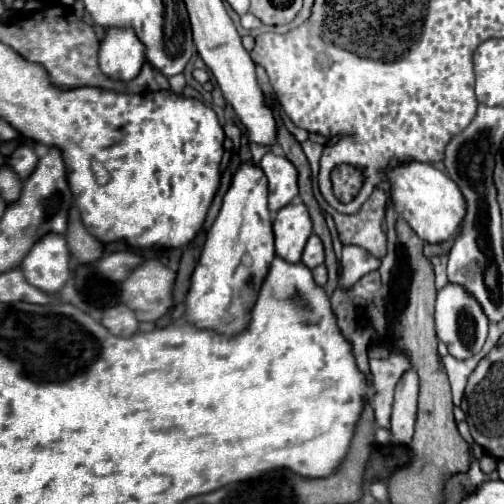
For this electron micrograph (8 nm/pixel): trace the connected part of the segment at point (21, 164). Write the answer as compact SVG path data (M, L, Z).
M22 145L22 147L18 147L18 149L10 155L8 165L10 165L10 167L14 169L14 173L24 181L24 179L34 171L36 161L38 161L38 155L34 153L34 149Z

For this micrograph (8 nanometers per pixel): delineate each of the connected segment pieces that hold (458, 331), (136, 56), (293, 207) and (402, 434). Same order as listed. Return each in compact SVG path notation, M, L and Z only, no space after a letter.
M448 283L444 289L438 291L434 319L436 319L436 335L440 341L446 343L450 355L466 359L482 349L488 335L488 317L482 311L480 303L462 285Z
M108 29L100 43L100 69L114 81L132 81L144 65L144 45L132 29Z
M294 201L280 209L274 219L276 253L290 263L298 263L302 249L312 235L312 219L304 203Z
M410 369L402 375L396 385L394 407L392 407L392 443L408 445L412 441L414 423L416 423L416 399L418 399L418 377L416 371Z

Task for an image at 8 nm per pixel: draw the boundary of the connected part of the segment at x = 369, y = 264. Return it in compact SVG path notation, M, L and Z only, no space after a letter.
M346 245L344 251L342 251L340 263L342 263L342 275L340 275L340 283L338 283L338 285L340 285L340 289L350 289L350 287L356 285L356 281L358 281L362 275L378 269L380 259L372 257L372 255L370 255L366 249L362 249L362 247Z

